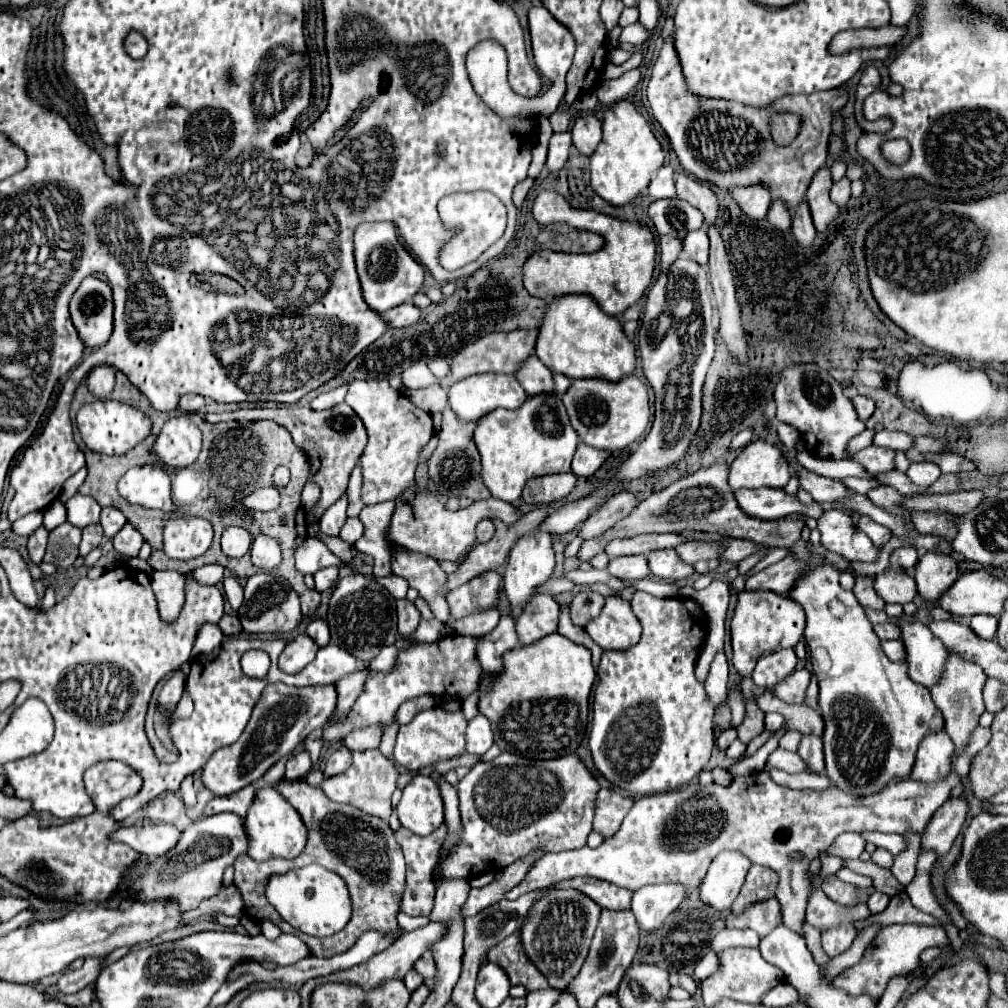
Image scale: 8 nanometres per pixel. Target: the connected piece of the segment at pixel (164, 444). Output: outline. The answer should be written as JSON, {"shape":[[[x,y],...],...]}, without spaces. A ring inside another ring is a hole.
{"shape":[[[188,415],[168,419],[152,445],[152,453],[160,458],[158,461],[174,469],[190,467],[198,459],[200,449],[202,433]]]}

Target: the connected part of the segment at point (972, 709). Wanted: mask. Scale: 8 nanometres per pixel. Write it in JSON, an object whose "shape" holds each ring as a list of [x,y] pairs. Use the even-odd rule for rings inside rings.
{"shape":[[[954,653],[946,659],[944,667],[942,667],[942,675],[938,679],[938,683],[934,683],[932,687],[928,687],[934,705],[942,711],[944,715],[944,729],[950,735],[950,739],[956,745],[956,753],[962,751],[962,747],[968,743],[970,733],[978,727],[978,719],[980,715],[986,711],[984,709],[984,701],[980,697],[982,687],[984,687],[984,671],[978,665],[972,665],[968,661],[960,661],[960,657],[956,657]]]}

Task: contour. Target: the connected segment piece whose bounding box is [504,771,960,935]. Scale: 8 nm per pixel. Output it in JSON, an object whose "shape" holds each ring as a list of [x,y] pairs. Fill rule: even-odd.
{"shape":[[[766,771],[736,777],[728,787],[718,783],[700,785],[694,781],[668,793],[636,799],[618,833],[606,837],[596,849],[586,845],[544,855],[532,865],[528,877],[514,889],[506,891],[504,897],[518,899],[524,893],[548,889],[554,883],[578,875],[604,879],[632,891],[652,883],[680,881],[688,887],[688,893],[692,893],[702,883],[710,861],[724,849],[736,849],[752,863],[770,867],[778,873],[776,899],[782,907],[782,923],[802,935],[802,921],[810,893],[806,869],[814,857],[834,843],[836,835],[844,831],[882,831],[902,835],[908,829],[920,833],[928,823],[928,817],[948,801],[952,787],[958,783],[958,775],[952,773],[952,777],[940,785],[916,785],[916,781],[906,779],[900,781],[900,785],[888,785],[874,795],[850,795],[840,789],[828,789],[828,793],[794,791],[776,785]],[[792,853],[800,853],[802,857],[792,859]]]}

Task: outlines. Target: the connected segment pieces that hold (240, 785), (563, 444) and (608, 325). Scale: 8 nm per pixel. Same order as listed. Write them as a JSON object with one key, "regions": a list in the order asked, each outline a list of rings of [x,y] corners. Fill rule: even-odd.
{"regions":[[[[364,667],[364,669],[358,669],[346,677],[342,677],[336,685],[312,685],[312,687],[290,687],[290,685],[282,685],[282,683],[274,683],[274,685],[268,685],[260,697],[260,701],[256,703],[254,707],[254,713],[244,729],[244,733],[240,735],[240,739],[228,747],[222,747],[218,751],[212,753],[212,757],[208,759],[208,763],[204,765],[202,769],[202,783],[208,791],[212,791],[216,797],[224,797],[224,795],[230,795],[230,793],[236,793],[240,789],[244,789],[246,785],[252,785],[260,775],[264,775],[280,757],[286,757],[286,755],[292,755],[292,751],[314,731],[314,729],[322,729],[328,719],[334,715],[336,711],[336,717],[344,715],[356,701],[356,697],[362,693],[362,687],[366,683],[370,675],[370,669]]],[[[556,393],[548,397],[530,397],[520,409],[496,409],[482,417],[474,431],[474,443],[480,453],[480,477],[492,497],[514,503],[522,497],[528,479],[566,473],[578,445],[576,431]]],[[[560,297],[548,303],[536,355],[550,371],[570,379],[606,379],[614,383],[636,369],[636,349],[624,335],[620,321],[606,317],[590,297]]]]}

